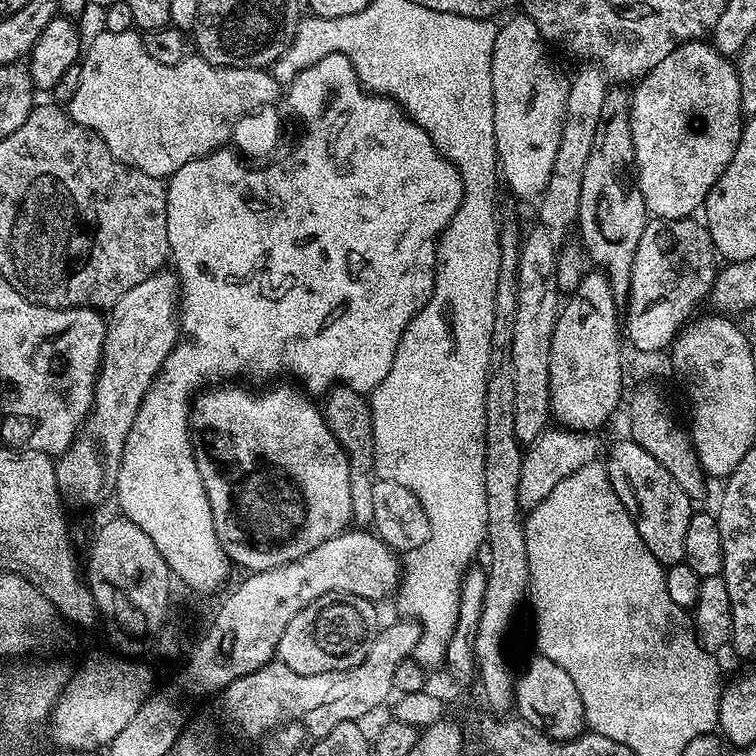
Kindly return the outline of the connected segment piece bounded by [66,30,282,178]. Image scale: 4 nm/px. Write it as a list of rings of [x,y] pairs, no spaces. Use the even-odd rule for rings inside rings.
[[[100,30],[89,44],[87,41],[78,67],[78,90],[66,106],[68,115],[74,122],[97,132],[116,160],[161,178],[170,178],[192,160],[223,149],[232,140],[235,123],[243,115],[267,104],[275,105],[282,96],[280,83],[271,71],[262,68],[219,68],[198,54],[190,54],[177,64],[158,62],[146,54],[143,35],[136,30]]]

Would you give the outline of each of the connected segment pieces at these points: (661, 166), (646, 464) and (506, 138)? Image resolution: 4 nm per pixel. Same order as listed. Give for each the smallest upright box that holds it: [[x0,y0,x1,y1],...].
[[632,39,741,220],[606,438,694,566],[492,14,568,201]]

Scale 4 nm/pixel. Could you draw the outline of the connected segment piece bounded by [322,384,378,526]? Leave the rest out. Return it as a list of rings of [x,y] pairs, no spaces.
[[[337,384],[323,397],[322,411],[324,421],[330,426],[334,438],[338,438],[338,442],[348,454],[352,519],[360,526],[371,525],[374,518],[374,482],[378,477],[374,458],[374,422],[369,397],[363,392],[350,390],[347,384]]]

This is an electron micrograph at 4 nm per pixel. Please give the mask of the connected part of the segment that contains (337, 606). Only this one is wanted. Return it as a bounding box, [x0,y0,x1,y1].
[276,592,382,674]

